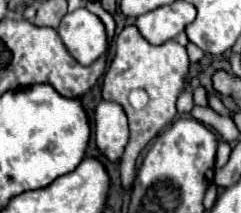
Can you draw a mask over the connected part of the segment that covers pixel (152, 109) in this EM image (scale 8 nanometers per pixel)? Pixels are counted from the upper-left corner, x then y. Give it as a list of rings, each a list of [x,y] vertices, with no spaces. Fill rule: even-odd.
[[[128,25],[122,29],[122,33],[116,37],[116,51],[114,59],[110,63],[108,73],[104,75],[102,83],[102,99],[104,101],[114,101],[122,105],[124,113],[128,115],[128,125],[130,125],[130,141],[122,157],[120,173],[122,173],[122,185],[124,189],[130,189],[136,177],[136,157],[140,151],[148,145],[148,141],[164,127],[168,125],[174,115],[176,115],[176,99],[184,91],[184,77],[188,73],[188,55],[186,49],[170,39],[168,43],[162,45],[150,45],[138,31],[136,25]],[[132,89],[144,89],[148,93],[148,105],[140,111],[132,109],[128,103],[128,93]]]

